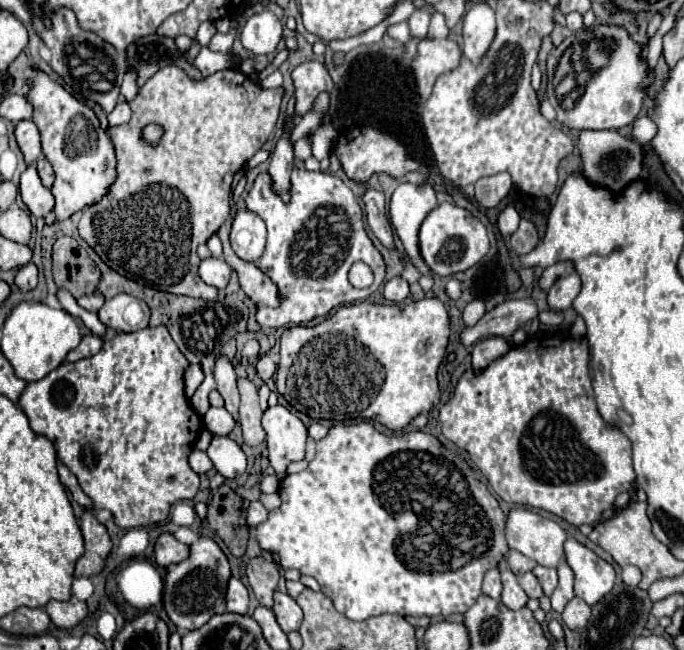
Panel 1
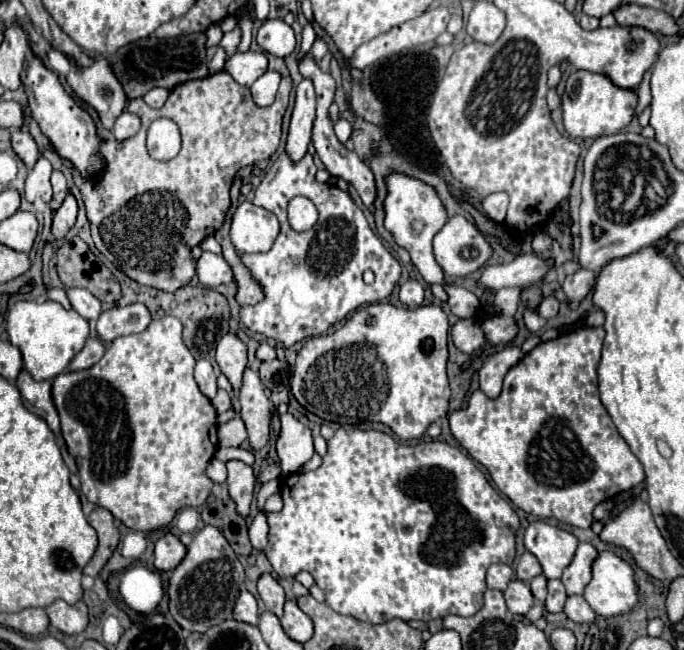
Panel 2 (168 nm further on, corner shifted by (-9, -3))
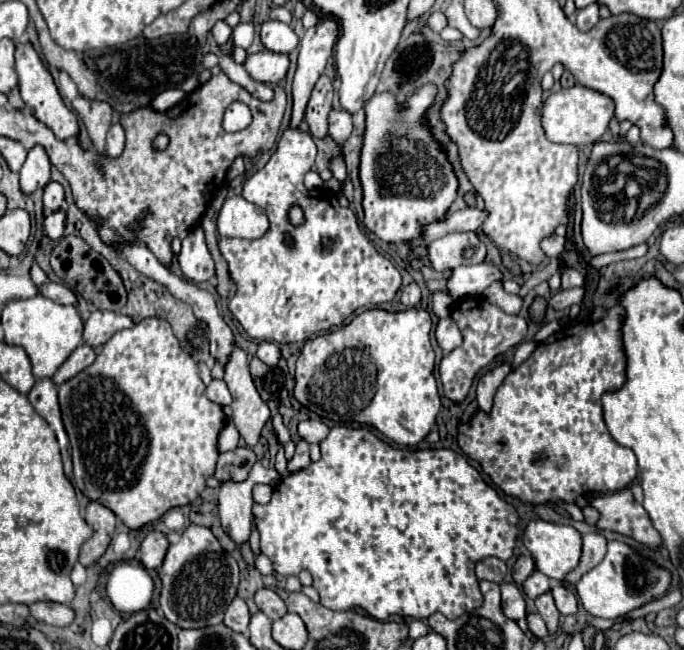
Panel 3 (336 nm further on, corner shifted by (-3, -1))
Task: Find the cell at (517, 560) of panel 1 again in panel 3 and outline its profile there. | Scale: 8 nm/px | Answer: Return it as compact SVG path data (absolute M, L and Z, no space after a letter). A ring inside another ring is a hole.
M519 556L513 566L513 580L517 584L523 584L523 580L535 570L535 562L531 556Z

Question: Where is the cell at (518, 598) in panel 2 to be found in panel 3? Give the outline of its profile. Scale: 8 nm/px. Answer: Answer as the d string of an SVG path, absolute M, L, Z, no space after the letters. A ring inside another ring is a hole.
M501 584L501 606L503 614L511 620L525 618L525 600L515 584Z

